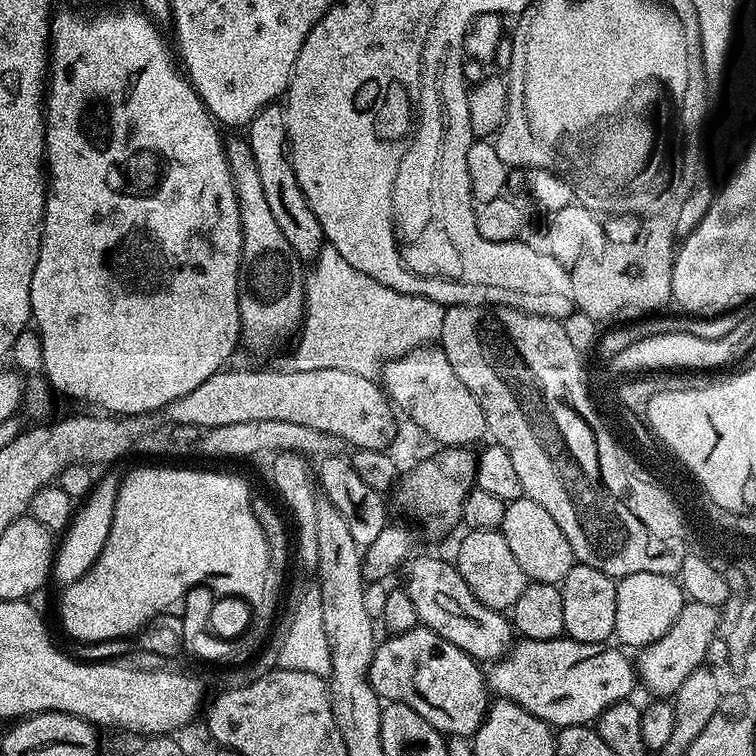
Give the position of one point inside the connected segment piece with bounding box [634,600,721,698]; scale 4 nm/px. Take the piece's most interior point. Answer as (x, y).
(664, 665)

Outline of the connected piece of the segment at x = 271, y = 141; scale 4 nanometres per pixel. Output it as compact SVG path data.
M277 102L258 110L258 114L254 114L254 118L246 126L246 139L250 146L250 154L254 154L254 166L258 166L262 194L266 194L266 202L278 221L278 230L282 230L282 238L290 242L301 261L312 262L321 248L325 247L326 241L322 226L314 210L310 210L310 202L306 202L306 194L302 194L302 186L298 186L298 178L294 174L284 109L285 105Z

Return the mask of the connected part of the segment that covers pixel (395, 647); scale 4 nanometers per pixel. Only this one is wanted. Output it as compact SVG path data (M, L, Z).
M423 626L387 638L377 643L368 667L368 681L381 701L410 706L449 737L475 736L490 707L490 688L485 673L480 673L481 665L454 642L446 642L446 638Z

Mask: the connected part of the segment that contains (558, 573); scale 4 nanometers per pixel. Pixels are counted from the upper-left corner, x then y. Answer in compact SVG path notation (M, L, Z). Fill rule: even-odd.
M523 495L519 500L505 503L502 526L498 530L506 538L518 566L522 566L529 581L559 586L564 583L566 574L570 574L573 564L577 563L574 550L570 542L566 542L566 534L562 534L558 522L550 518L546 506L538 506L538 502L534 502L529 496Z

